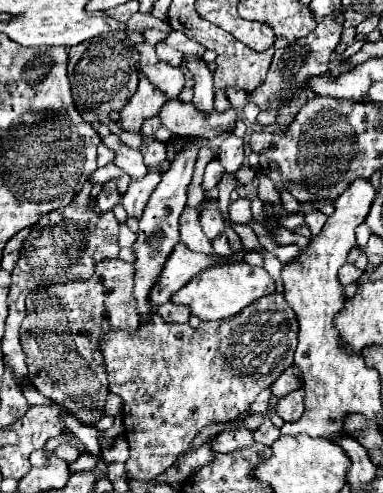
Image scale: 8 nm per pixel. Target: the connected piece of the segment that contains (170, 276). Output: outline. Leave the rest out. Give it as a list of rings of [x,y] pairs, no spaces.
[[[183,243],[177,245],[177,249],[173,249],[173,253],[169,255],[169,261],[165,263],[165,273],[161,275],[161,281],[155,285],[153,293],[149,293],[149,299],[153,301],[155,307],[159,307],[161,303],[169,301],[173,297],[173,293],[177,293],[185,283],[191,281],[193,275],[201,273],[203,269],[211,267],[211,265],[223,265],[223,263],[239,263],[243,261],[249,253],[249,249],[241,249],[241,251],[233,251],[227,259],[219,257],[217,253],[213,255],[205,255],[205,253],[193,253],[189,247],[185,249]]]

